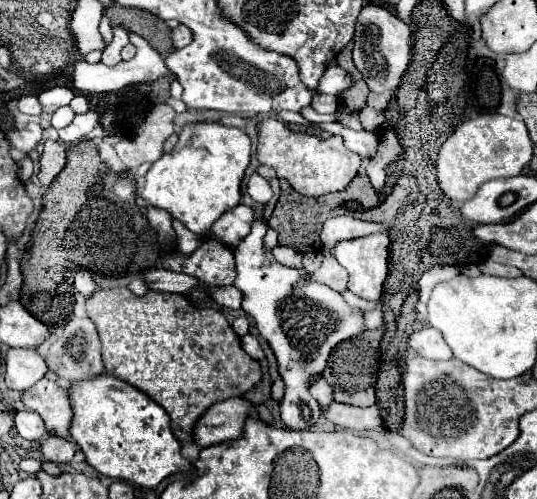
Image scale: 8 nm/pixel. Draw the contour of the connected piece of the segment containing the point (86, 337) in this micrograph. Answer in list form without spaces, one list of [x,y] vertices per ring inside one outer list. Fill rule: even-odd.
[[[71,316],[65,322],[63,334],[51,344],[47,358],[45,358],[49,370],[53,370],[59,380],[73,384],[77,380],[89,380],[103,372],[103,360],[101,360],[101,338],[97,334],[97,326],[91,322],[91,318],[75,318]]]

